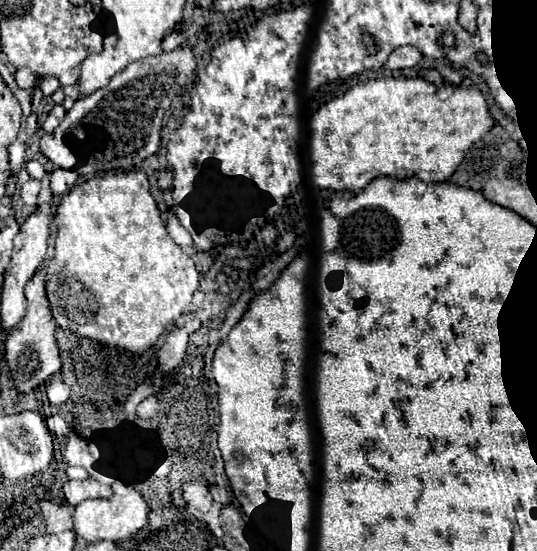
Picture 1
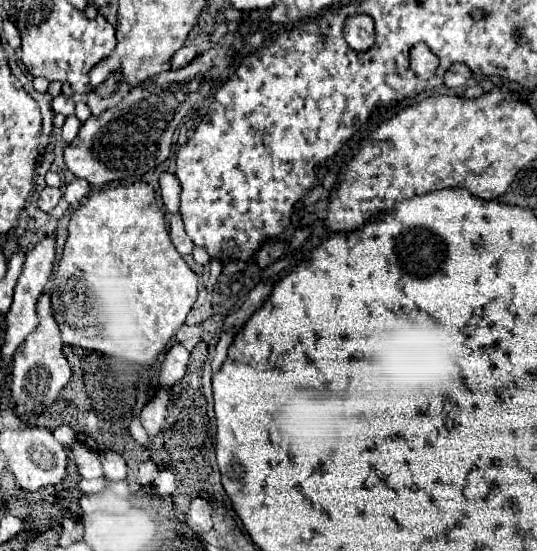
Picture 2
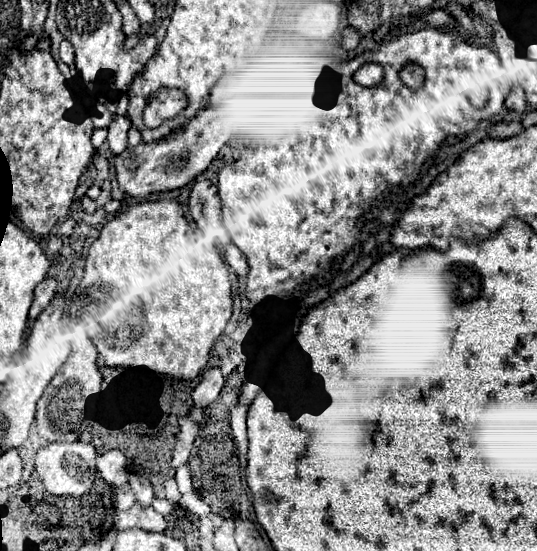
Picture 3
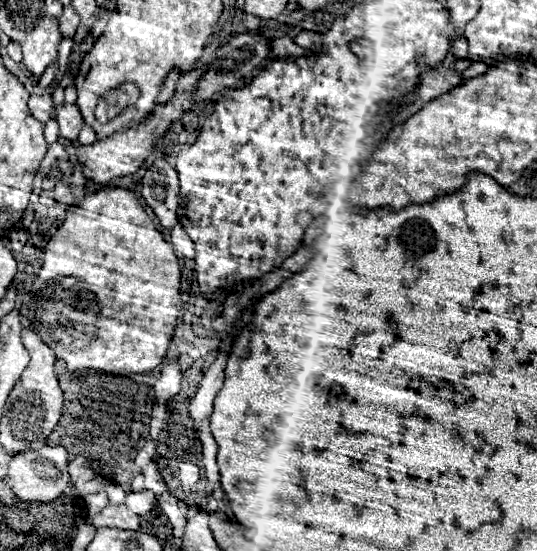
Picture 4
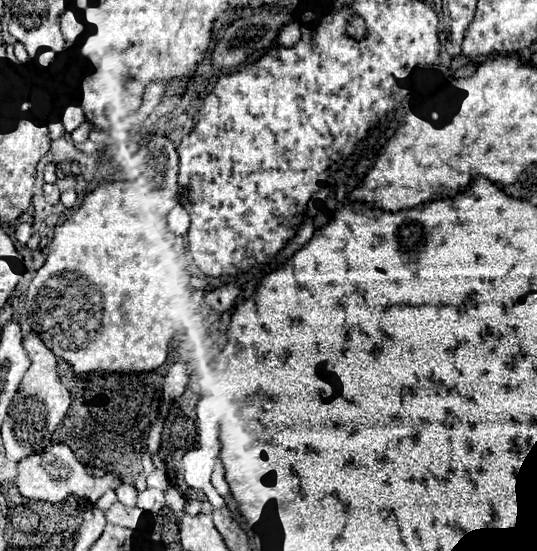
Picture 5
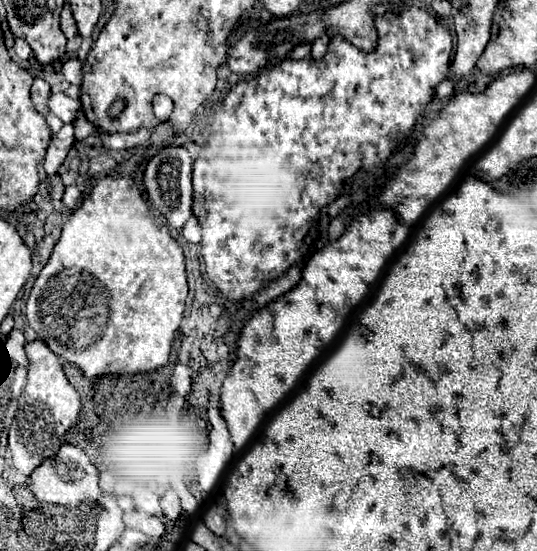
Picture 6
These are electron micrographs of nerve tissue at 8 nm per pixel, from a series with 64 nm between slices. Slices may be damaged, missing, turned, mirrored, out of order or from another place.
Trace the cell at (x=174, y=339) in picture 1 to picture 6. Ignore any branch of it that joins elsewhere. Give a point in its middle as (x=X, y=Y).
(x=182, y=382)

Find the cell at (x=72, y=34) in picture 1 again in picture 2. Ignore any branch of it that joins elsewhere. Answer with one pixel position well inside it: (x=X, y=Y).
(x=59, y=43)

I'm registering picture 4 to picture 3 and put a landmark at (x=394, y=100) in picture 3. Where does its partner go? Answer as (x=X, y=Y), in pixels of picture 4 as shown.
(x=344, y=72)

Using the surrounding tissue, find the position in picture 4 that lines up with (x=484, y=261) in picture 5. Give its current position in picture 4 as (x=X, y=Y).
(x=489, y=259)

